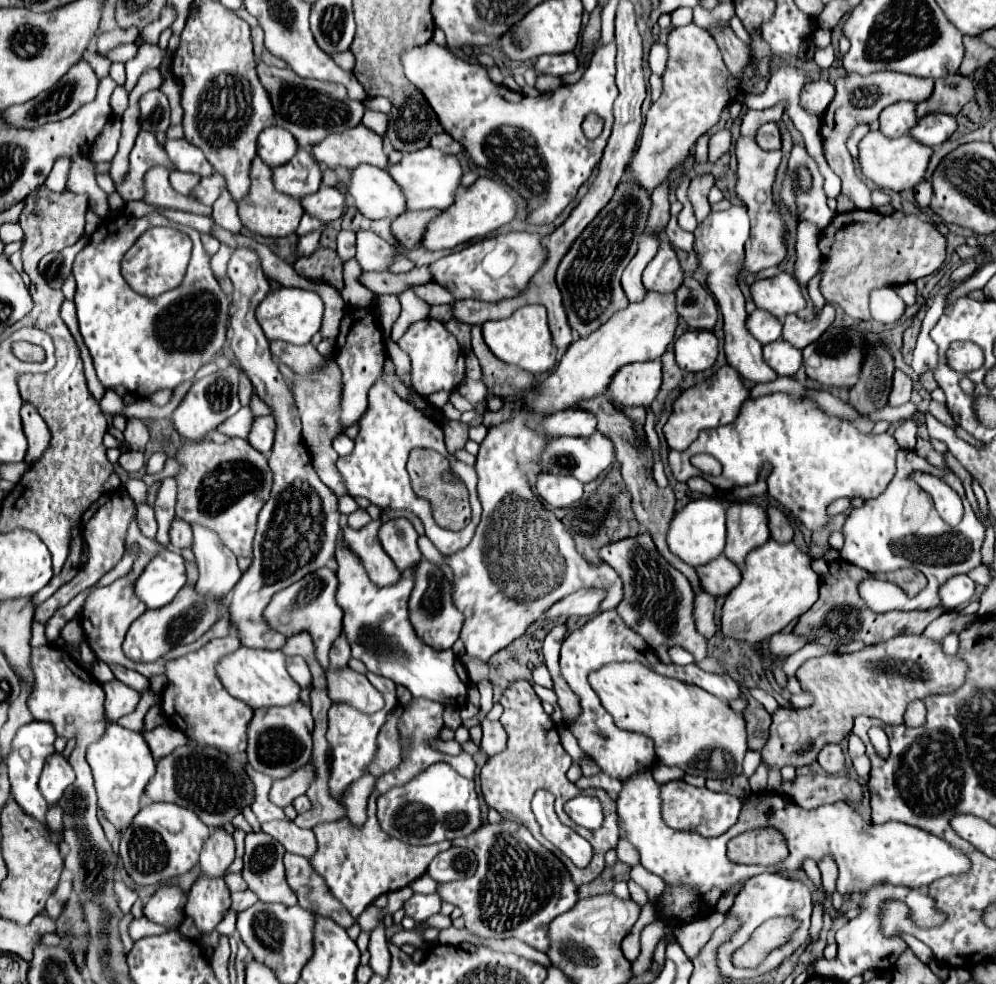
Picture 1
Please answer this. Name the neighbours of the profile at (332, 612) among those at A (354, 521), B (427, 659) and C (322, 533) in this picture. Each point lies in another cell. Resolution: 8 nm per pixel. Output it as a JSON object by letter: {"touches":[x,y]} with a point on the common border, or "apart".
{"A":"apart","B":{"touches":[336,601]},"C":{"touches":[280,590]}}

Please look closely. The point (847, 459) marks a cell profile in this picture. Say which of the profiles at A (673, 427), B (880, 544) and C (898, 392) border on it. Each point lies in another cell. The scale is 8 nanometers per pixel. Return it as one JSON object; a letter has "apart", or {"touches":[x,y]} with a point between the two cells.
{"A":{"touches":[712,428]},"B":{"touches":[890,480]},"C":"apart"}

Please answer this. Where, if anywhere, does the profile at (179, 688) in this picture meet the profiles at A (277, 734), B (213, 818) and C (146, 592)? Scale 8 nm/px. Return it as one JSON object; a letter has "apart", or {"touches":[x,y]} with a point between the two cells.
{"A":{"touches":[246,733]},"B":{"touches":[216,748]},"C":"apart"}

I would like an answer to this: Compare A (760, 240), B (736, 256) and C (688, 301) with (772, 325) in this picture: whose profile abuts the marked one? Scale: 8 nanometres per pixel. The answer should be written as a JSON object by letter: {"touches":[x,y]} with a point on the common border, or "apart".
{"A":"apart","B":{"touches":[751,333]},"C":"apart"}

